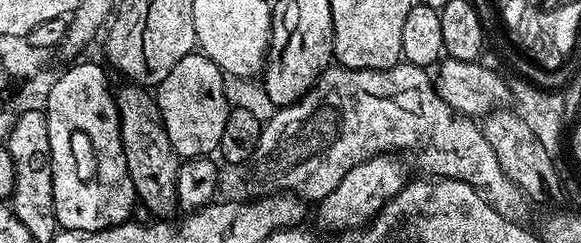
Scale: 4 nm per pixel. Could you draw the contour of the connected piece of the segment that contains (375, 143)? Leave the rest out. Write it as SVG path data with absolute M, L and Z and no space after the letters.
M407 62L382 70L330 66L320 73L315 86L298 102L277 107L273 112L276 113L260 129L258 150L250 163L247 167L237 167L236 176L226 180L227 187L229 184L234 191L241 192L236 194L245 201L277 194L299 194L309 201L319 202L331 194L334 186L338 186L354 166L366 162L371 156L401 154L411 148L421 148L420 168L424 171L421 173L432 178L466 182L483 194L488 204L506 218L506 222L529 223L528 197L510 179L506 170L502 170L502 162L498 162L494 146L486 142L481 125L475 119L460 115L440 97L428 68Z

